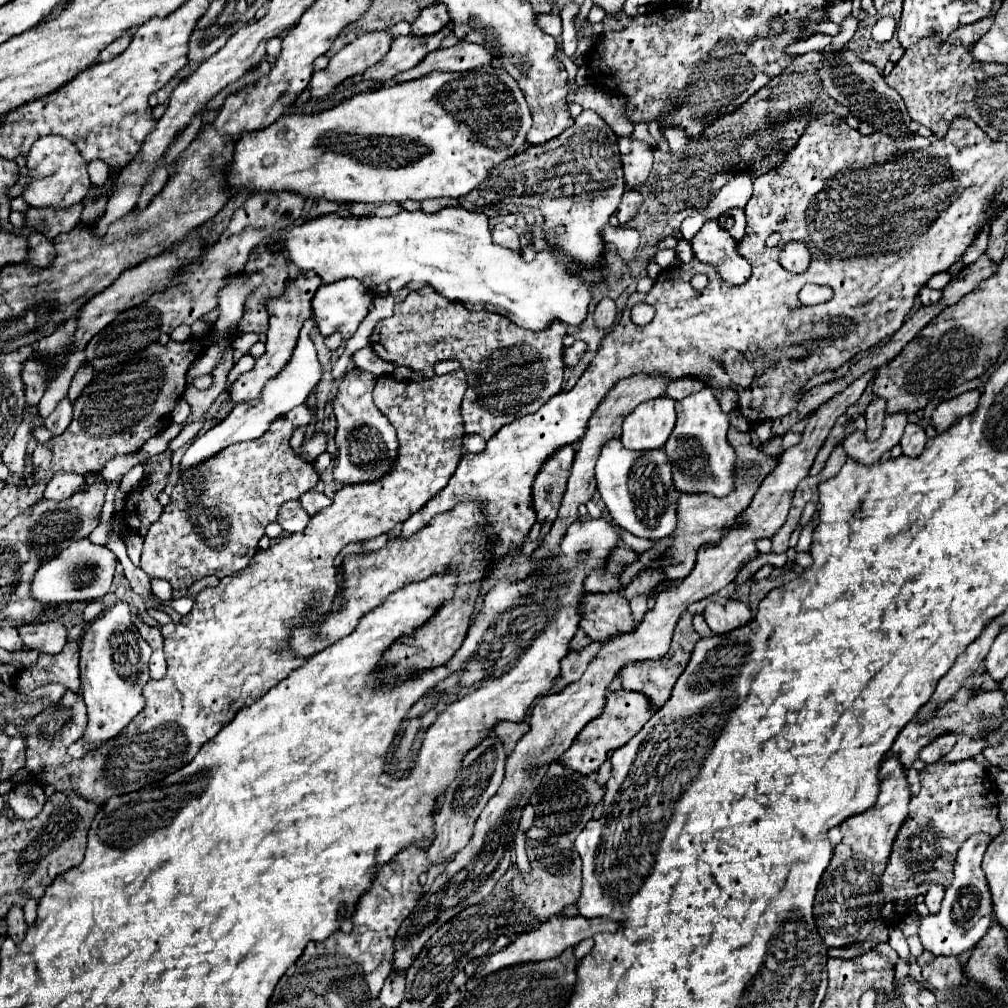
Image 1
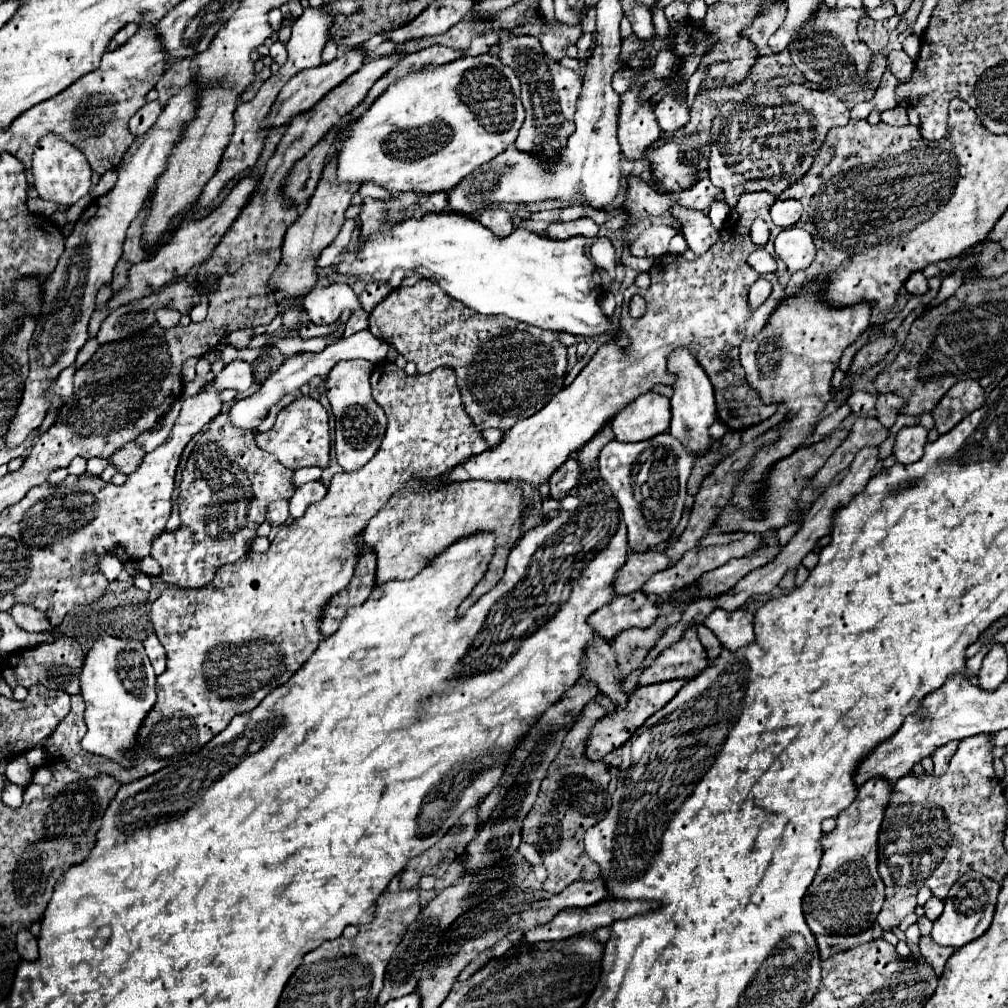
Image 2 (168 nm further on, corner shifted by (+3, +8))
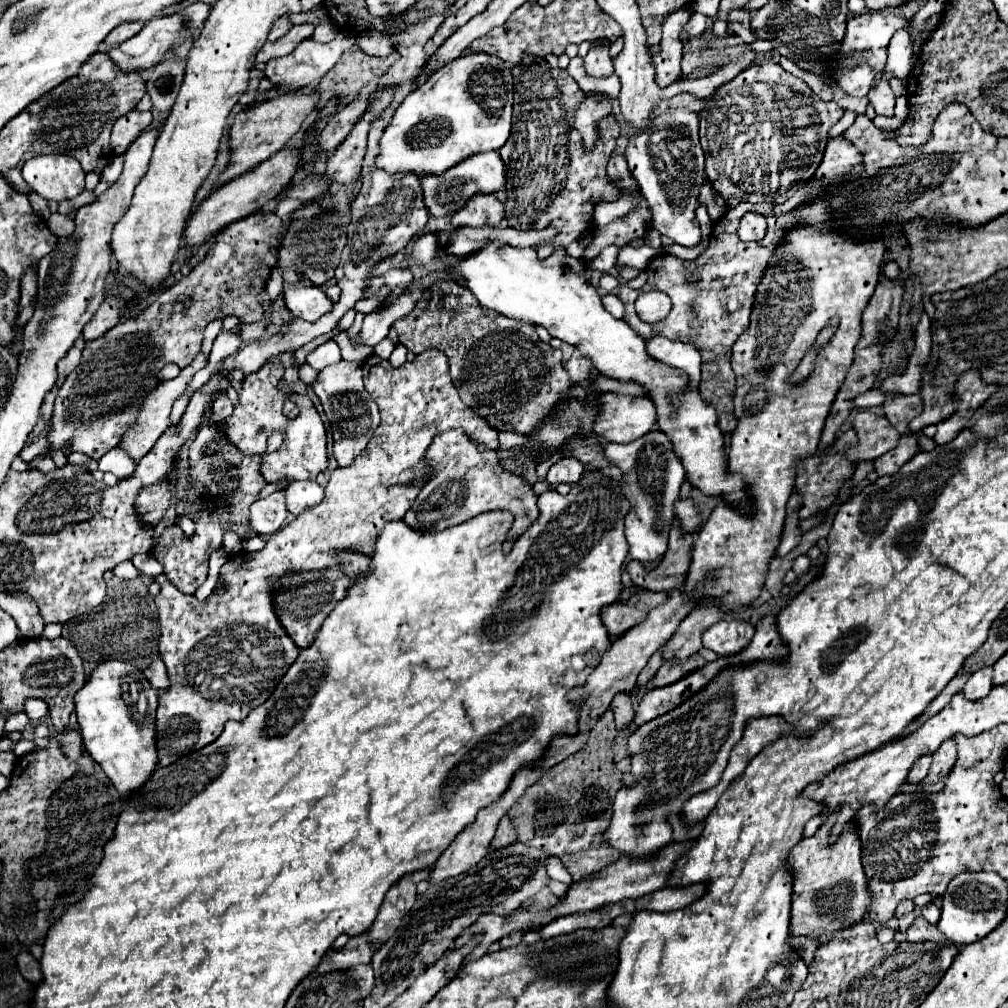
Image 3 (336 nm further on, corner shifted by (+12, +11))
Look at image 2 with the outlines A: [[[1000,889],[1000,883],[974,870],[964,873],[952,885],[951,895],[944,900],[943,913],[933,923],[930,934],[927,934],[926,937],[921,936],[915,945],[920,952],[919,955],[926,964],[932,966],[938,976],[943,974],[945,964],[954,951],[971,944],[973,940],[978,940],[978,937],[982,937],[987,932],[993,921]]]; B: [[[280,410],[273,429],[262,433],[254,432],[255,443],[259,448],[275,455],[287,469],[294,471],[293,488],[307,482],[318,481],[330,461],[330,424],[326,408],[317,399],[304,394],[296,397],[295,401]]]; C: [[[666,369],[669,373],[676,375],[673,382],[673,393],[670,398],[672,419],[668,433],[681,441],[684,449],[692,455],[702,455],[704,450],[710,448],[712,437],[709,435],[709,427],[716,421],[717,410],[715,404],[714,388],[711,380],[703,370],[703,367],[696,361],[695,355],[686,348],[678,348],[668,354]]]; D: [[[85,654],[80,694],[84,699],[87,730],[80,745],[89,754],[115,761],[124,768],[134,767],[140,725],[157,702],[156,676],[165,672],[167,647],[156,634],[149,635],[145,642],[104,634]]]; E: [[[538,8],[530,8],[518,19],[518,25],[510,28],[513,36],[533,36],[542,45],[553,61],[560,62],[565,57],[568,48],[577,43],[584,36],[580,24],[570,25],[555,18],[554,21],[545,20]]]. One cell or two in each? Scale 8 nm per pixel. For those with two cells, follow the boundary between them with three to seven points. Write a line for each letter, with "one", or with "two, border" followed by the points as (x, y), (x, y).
A: two, border (930, 933), (930, 937), (936, 943), (956, 949)
B: two, border (322, 470), (318, 466), (304, 466), (299, 467), (294, 472)
C: one
D: two, border (143, 642), (146, 656), (156, 675)
E: one

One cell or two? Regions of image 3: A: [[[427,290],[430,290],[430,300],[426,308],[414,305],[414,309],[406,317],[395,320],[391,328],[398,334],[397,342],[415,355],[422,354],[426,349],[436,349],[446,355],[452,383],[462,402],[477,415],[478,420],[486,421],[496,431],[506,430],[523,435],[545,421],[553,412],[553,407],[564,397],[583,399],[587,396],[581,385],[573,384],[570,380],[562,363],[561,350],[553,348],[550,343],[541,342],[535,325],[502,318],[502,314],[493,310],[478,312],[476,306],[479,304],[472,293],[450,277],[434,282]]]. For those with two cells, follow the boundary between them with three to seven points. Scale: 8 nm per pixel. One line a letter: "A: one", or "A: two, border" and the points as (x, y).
A: one

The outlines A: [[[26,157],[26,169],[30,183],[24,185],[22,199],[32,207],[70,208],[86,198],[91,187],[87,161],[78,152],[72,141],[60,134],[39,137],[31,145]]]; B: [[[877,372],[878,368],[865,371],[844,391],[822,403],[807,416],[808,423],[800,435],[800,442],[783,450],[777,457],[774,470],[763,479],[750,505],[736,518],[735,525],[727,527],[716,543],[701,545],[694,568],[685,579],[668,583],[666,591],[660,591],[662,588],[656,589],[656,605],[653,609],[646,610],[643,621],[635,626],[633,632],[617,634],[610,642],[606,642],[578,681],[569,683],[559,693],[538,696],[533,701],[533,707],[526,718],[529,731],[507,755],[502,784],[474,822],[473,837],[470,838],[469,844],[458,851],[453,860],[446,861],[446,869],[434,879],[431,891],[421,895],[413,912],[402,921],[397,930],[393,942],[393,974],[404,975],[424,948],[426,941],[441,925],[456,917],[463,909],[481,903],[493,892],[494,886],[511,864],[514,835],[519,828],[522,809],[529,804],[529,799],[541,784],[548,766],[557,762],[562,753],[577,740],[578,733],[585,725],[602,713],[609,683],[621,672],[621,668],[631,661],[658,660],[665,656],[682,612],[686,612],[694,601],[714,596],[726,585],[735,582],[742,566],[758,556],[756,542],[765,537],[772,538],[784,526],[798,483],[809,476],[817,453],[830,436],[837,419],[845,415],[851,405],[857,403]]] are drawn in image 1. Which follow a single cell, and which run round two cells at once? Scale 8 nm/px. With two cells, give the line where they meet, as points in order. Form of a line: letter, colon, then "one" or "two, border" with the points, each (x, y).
A: one
B: one

